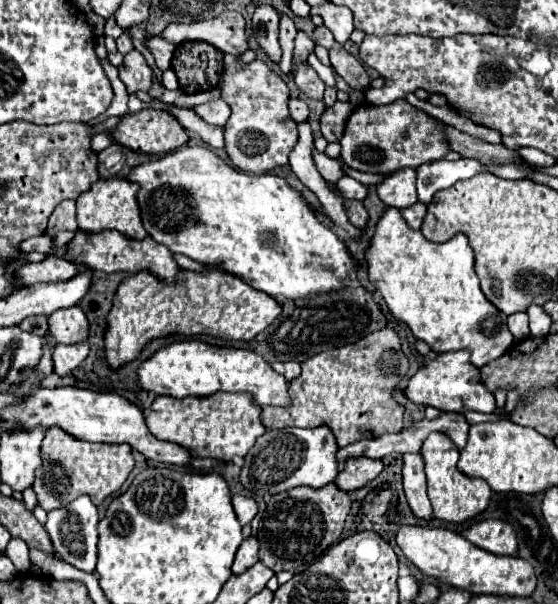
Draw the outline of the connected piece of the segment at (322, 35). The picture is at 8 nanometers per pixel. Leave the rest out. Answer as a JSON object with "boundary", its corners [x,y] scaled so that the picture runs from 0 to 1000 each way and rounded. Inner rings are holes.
{"boundary":[[[581,41],[566,45],[563,55],[563,65],[568,75],[575,75],[586,81],[593,79],[600,71],[600,65],[593,51]]]}

